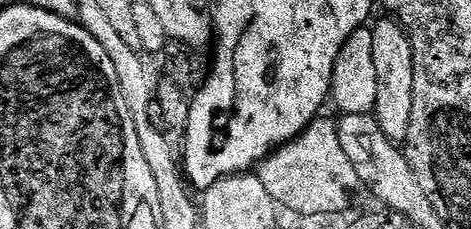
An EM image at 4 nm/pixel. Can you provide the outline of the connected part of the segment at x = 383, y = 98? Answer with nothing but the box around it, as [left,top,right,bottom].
[371,21,414,144]

